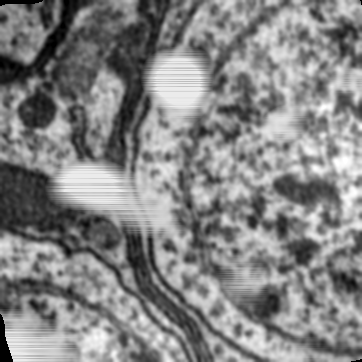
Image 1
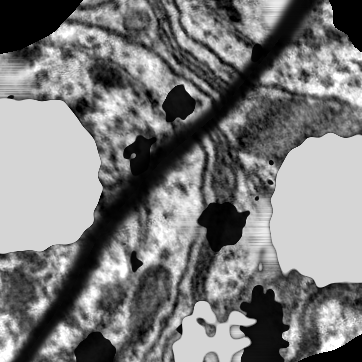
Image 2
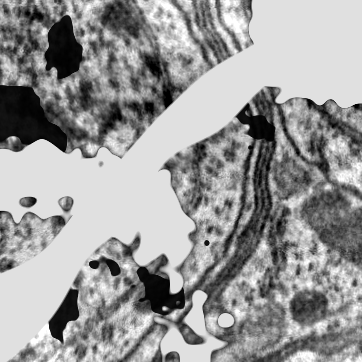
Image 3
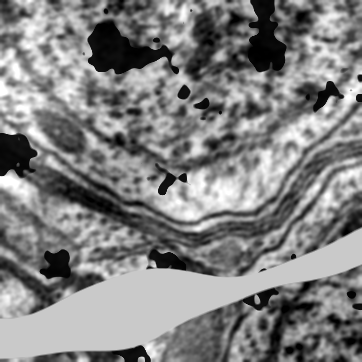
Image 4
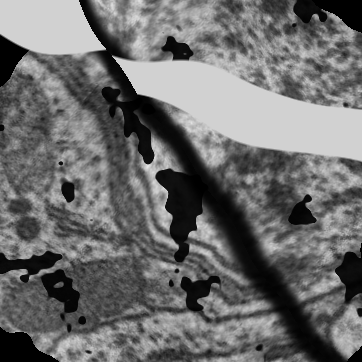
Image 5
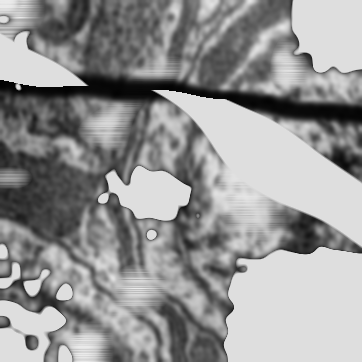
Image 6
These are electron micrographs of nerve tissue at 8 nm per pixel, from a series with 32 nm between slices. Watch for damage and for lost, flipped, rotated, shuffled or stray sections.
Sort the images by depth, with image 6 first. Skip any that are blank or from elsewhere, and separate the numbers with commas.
6, 2, 5, 4, 1, 3

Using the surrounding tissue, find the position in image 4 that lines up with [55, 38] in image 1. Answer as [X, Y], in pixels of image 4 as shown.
[22, 273]

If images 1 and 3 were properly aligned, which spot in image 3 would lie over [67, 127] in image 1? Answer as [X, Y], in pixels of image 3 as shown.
[285, 281]

